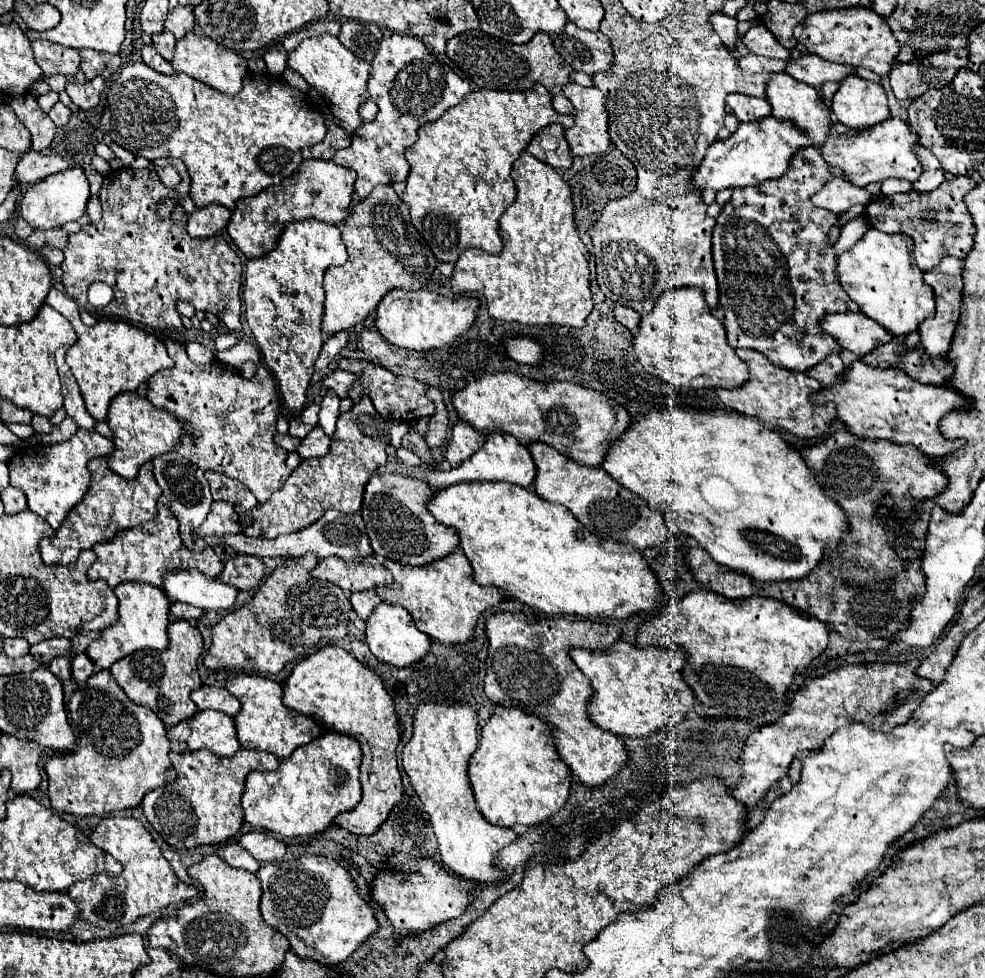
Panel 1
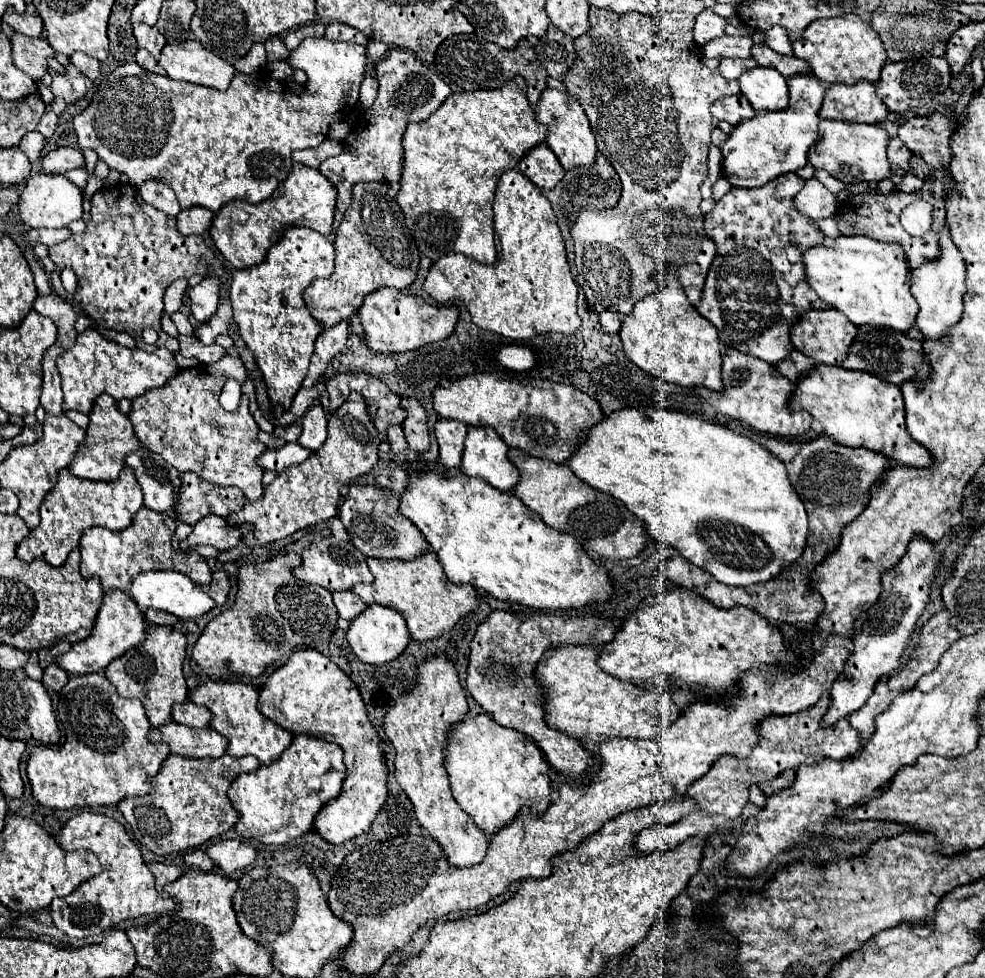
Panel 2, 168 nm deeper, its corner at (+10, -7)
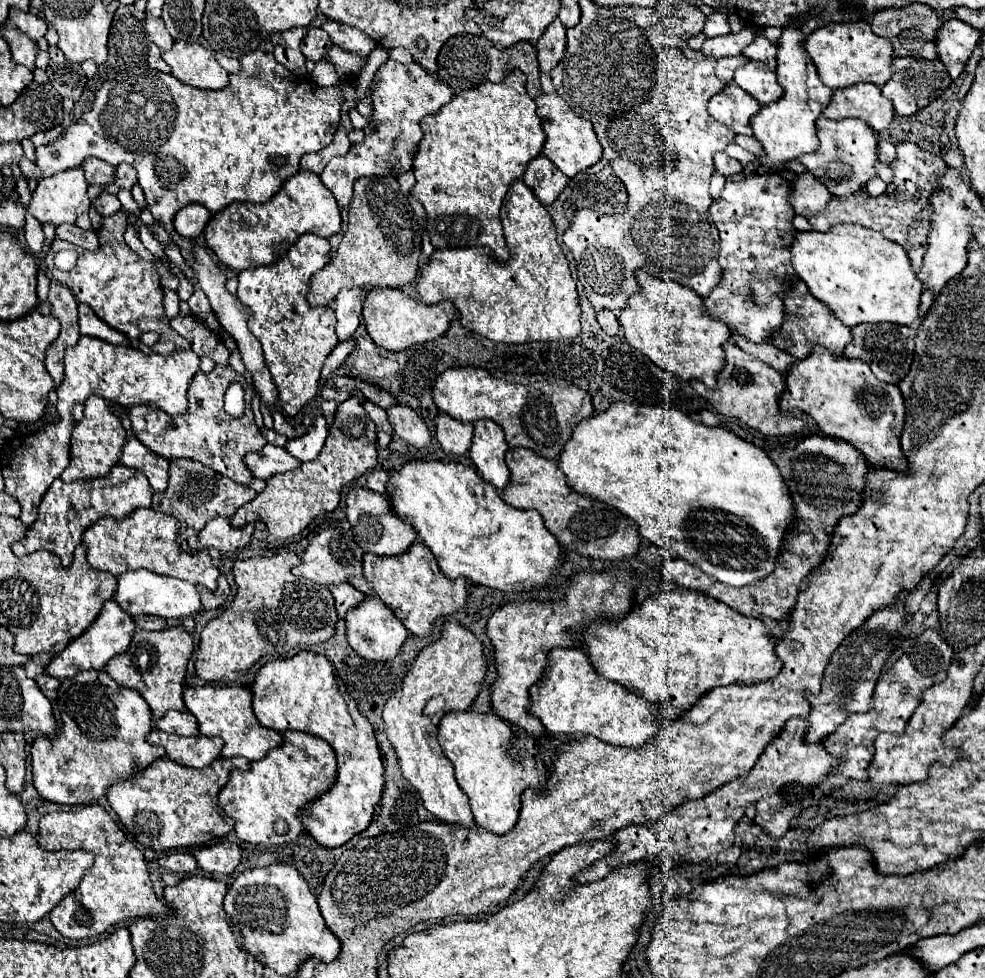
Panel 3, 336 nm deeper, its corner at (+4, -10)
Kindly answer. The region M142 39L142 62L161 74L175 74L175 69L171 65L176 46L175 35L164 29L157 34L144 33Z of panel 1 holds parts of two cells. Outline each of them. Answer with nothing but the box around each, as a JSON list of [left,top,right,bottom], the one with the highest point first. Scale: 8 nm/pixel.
[[142,30,176,62],[142,45,175,74]]

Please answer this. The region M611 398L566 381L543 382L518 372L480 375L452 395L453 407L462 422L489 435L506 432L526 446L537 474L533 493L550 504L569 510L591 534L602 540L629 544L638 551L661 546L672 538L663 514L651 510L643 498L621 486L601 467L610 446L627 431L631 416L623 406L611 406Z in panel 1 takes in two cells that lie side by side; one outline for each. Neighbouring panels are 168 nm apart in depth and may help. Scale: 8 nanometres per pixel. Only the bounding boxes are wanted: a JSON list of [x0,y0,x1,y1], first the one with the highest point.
[[452,372,631,467],[526,442,672,551]]

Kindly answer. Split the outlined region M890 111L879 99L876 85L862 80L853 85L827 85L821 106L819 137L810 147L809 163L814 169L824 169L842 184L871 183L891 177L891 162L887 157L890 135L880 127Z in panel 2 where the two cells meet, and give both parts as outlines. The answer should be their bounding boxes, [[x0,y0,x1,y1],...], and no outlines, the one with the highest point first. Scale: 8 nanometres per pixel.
[[821,80,890,124],[809,120,891,184]]

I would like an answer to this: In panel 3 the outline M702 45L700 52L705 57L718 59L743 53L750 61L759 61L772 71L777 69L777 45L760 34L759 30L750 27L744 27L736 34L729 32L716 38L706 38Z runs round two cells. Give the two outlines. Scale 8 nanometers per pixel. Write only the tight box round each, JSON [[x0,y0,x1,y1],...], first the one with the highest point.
[[701,27,754,58],[743,29,777,71]]

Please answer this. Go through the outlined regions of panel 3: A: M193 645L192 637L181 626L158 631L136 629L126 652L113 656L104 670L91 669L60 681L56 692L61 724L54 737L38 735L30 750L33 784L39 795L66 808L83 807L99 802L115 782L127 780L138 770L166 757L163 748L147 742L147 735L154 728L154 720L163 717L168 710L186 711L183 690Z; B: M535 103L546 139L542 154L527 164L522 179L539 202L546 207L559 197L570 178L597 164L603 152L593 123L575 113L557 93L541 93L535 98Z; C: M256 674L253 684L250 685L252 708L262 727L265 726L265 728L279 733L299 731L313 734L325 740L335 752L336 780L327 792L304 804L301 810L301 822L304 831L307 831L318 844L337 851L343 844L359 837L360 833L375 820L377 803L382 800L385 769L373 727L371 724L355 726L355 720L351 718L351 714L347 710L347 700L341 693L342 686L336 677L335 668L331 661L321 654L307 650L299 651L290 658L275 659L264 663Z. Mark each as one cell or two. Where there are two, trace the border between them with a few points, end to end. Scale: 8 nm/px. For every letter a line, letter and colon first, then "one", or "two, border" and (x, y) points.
A: two, border (104, 670), (119, 684), (135, 689), (148, 705), (154, 719)
B: two, border (542, 152), (555, 166), (569, 178)
C: one

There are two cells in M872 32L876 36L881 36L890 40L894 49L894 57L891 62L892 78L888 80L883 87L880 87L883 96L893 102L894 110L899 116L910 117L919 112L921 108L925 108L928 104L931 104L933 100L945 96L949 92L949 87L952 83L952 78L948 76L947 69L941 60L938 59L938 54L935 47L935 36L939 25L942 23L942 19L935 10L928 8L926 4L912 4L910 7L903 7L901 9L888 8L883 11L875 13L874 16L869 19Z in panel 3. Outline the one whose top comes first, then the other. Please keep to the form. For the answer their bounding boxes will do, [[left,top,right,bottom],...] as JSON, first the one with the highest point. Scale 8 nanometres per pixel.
[[869,4,942,60],[880,57,952,117]]

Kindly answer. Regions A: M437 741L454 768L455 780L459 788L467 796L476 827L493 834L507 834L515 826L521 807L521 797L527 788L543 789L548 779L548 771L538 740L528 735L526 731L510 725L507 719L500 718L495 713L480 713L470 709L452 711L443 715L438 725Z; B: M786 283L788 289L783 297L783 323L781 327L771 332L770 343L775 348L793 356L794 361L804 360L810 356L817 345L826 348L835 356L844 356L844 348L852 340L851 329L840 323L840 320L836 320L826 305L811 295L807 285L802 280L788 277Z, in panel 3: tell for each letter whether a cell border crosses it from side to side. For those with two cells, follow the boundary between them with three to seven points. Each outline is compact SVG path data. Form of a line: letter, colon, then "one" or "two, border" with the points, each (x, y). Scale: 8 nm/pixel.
A: one
B: one

